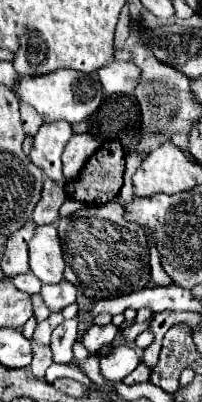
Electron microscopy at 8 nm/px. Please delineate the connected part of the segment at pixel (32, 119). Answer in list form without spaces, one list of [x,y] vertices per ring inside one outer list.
[[[19,102],[19,106],[21,106],[21,122],[23,122],[23,130],[27,132],[29,138],[33,138],[33,136],[37,134],[37,128],[43,124],[43,120],[41,120],[41,116],[39,116],[31,106],[27,106],[25,102]]]

